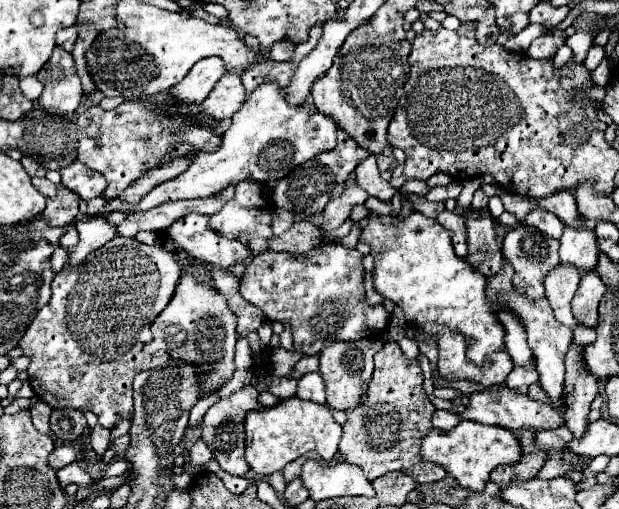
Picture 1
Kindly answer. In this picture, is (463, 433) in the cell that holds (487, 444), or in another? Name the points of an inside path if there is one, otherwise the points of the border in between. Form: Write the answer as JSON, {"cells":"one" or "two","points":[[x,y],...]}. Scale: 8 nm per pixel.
{"cells":"one","points":[[484,442]]}

